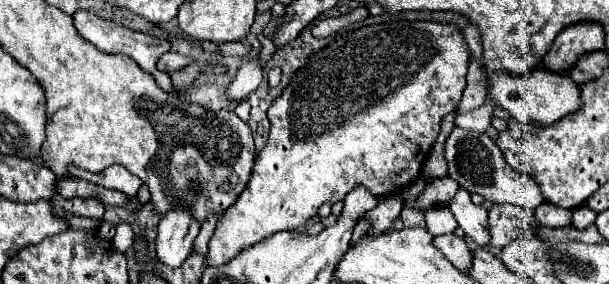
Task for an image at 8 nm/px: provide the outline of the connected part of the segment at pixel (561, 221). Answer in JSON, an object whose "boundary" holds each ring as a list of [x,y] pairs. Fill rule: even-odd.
{"boundary":[[[541,203],[535,211],[533,211],[537,223],[547,225],[547,227],[565,227],[571,225],[571,211],[551,205],[551,203]]]}

